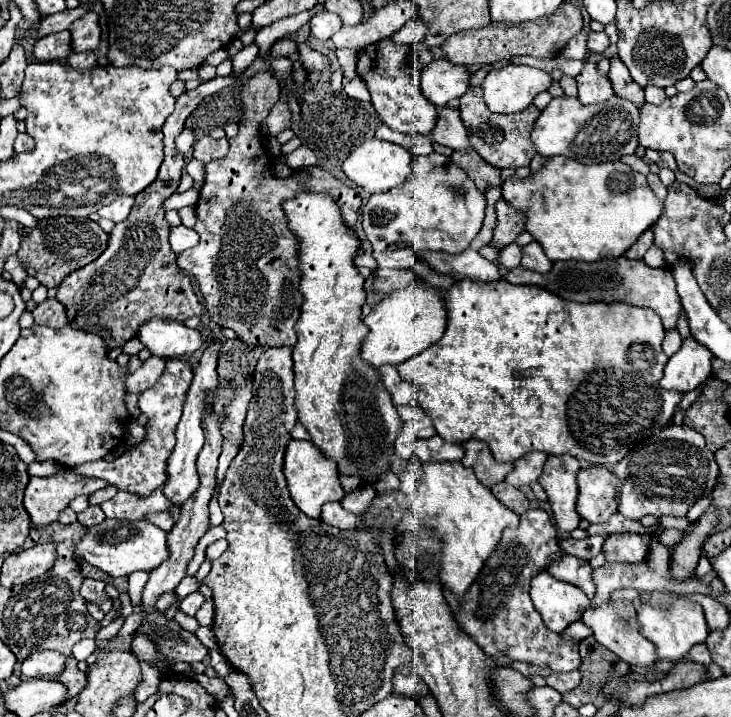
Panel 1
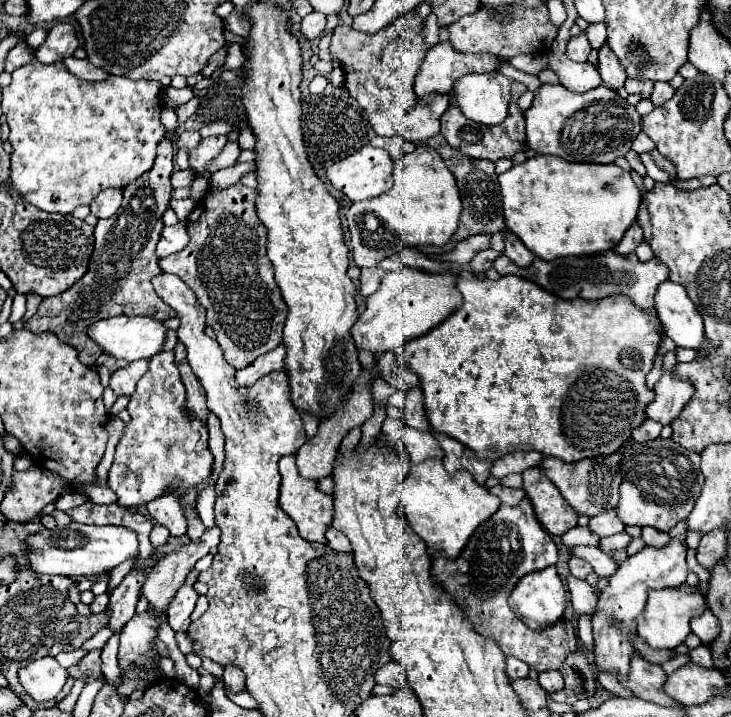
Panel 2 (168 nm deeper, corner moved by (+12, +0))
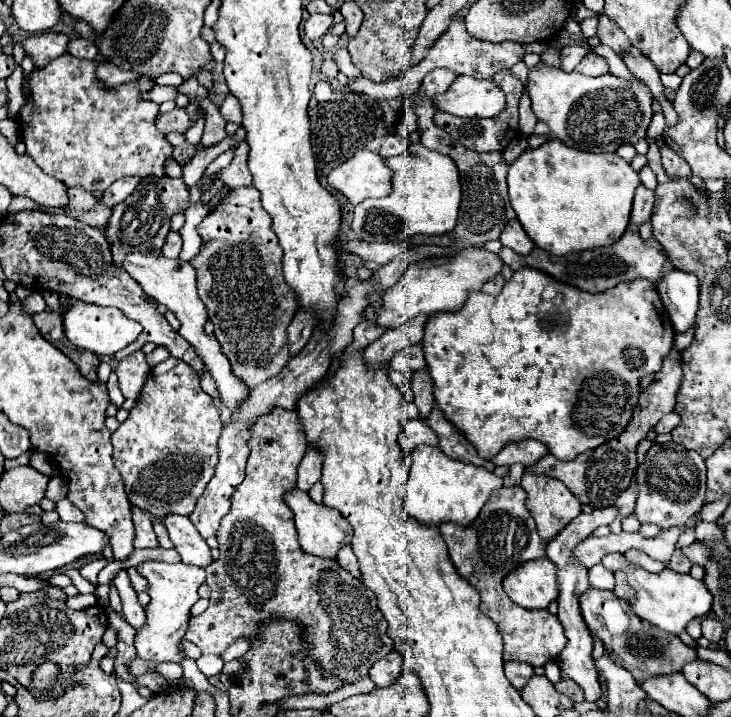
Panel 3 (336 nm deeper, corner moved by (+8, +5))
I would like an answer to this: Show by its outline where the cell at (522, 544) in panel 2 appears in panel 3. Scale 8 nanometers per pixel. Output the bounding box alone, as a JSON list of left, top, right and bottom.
[440,485,568,665]

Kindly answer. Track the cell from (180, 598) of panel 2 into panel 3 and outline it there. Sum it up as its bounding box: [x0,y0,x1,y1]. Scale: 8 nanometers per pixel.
[136,561,206,663]

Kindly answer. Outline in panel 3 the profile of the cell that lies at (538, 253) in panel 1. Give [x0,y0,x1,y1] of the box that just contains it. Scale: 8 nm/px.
[500,219,534,255]

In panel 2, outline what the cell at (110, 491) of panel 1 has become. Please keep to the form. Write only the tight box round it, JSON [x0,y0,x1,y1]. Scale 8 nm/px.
[56,490,88,512]

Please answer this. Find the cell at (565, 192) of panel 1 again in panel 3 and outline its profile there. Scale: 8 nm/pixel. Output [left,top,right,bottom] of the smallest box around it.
[508,139,638,255]

